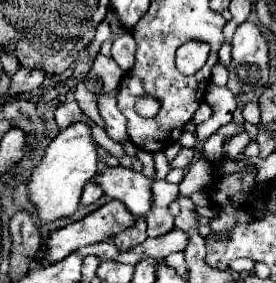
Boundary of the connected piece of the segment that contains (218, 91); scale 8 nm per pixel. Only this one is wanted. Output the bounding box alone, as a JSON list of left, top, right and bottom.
[193,85,237,143]

